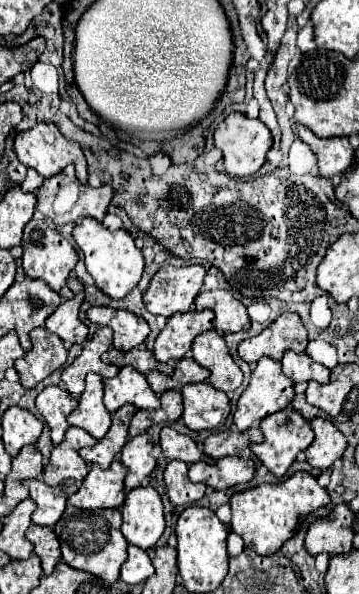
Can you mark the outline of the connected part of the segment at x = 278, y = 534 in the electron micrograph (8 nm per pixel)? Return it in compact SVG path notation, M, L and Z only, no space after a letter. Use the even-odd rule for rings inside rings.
M295 471L289 479L281 483L263 483L259 487L235 493L229 505L233 513L231 531L243 537L245 547L253 549L259 555L273 555L287 539L291 539L299 519L307 517L319 507L329 505L329 493L317 483L311 473Z

